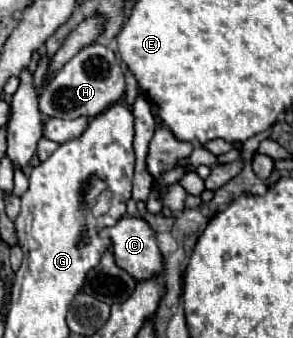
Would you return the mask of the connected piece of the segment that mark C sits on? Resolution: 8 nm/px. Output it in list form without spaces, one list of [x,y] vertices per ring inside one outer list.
[[[122,217],[108,229],[116,265],[136,281],[156,277],[164,269],[164,257],[156,245],[156,233],[142,217]]]

